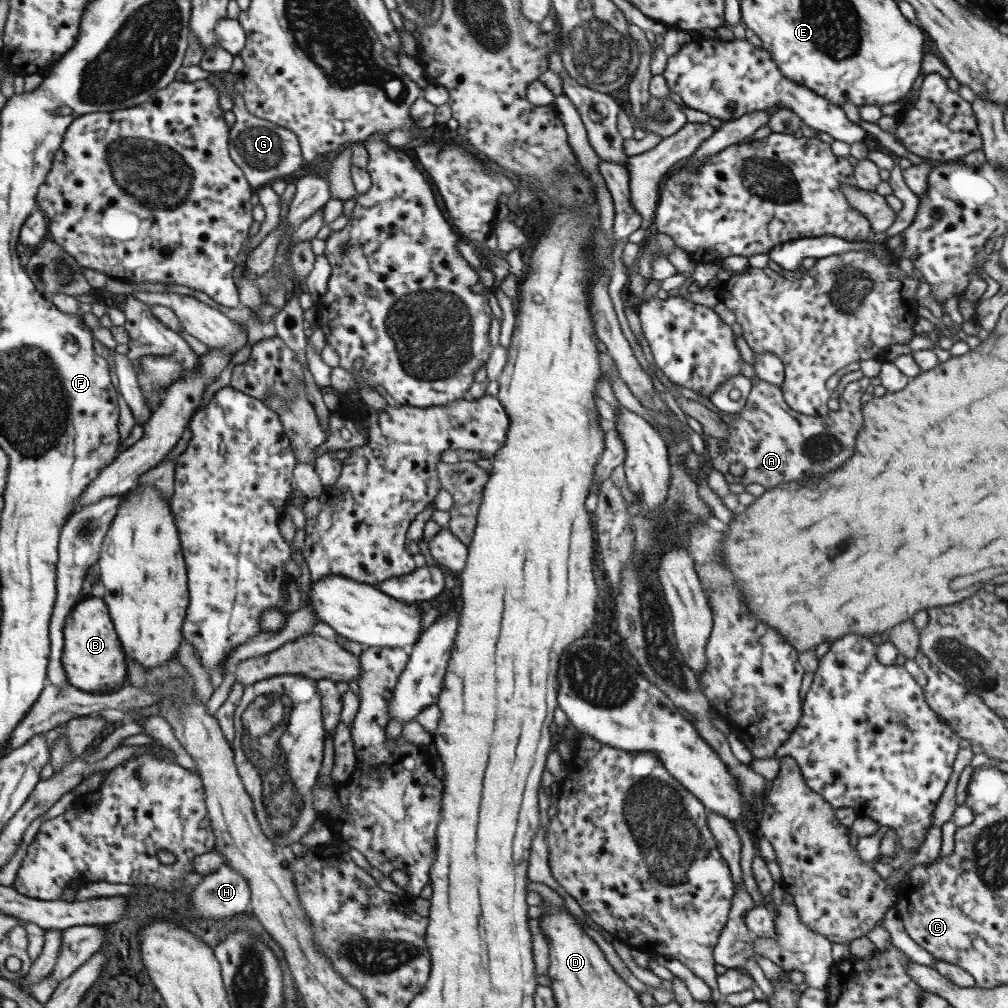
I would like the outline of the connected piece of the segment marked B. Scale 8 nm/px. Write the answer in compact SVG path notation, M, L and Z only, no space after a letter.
M90 596L76 604L66 618L63 633L61 661L71 686L97 694L127 683L127 658L104 599Z

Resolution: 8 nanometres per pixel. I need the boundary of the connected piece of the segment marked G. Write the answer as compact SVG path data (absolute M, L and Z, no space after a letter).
M227 87L227 92L233 96L232 112L236 116L236 123L229 130L229 155L238 165L248 183L255 190L272 184L278 179L289 180L290 174L298 170L304 162L298 138L292 130L264 121L248 112L243 96L234 87Z

